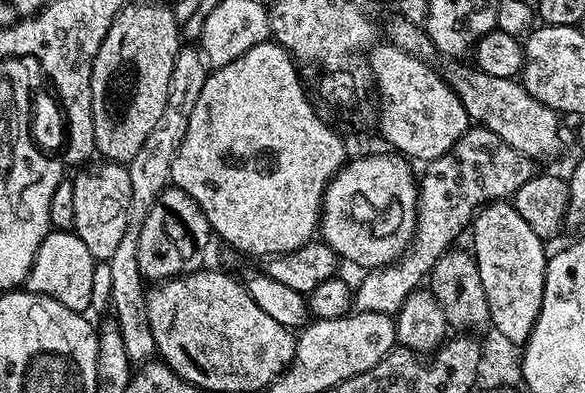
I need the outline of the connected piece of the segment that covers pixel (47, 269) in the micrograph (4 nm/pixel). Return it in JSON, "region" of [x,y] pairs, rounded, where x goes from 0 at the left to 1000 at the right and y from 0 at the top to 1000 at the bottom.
{"region":[[[89,588],[70,628],[63,628],[43,725],[51,743],[97,761],[97,771],[118,781],[126,796],[147,799],[162,756],[162,679],[166,662],[126,588]]]}

